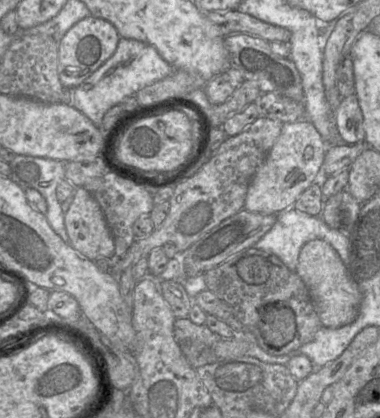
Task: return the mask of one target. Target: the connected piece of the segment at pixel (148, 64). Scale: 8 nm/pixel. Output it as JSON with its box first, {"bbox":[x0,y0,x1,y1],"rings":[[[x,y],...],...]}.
{"bbox":[74,37,174,129],"rings":[[[120,37],[111,58],[75,88],[74,107],[101,129],[103,117],[110,108],[135,95],[145,86],[170,76],[174,71],[152,45]]]}

